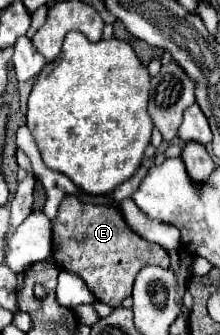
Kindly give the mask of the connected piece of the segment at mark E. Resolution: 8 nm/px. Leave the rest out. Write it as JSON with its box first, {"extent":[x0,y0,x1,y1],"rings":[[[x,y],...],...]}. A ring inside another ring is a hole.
{"extent":[53,195,169,307],"rings":[[[75,195],[67,197],[67,209],[57,215],[55,221],[55,249],[53,259],[59,269],[77,273],[93,295],[111,307],[119,307],[119,303],[131,295],[133,277],[145,265],[161,265],[169,267],[169,253],[139,237],[123,219],[121,211],[107,205],[91,205],[81,203]]]}

